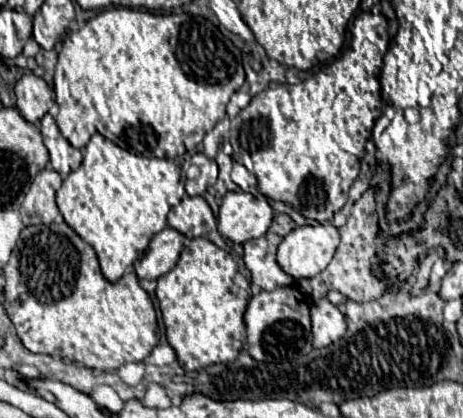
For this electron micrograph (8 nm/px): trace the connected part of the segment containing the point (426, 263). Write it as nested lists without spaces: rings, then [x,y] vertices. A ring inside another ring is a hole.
[[[439,247],[434,250],[433,253],[429,253],[420,263],[419,269],[416,274],[414,283],[410,285],[411,295],[420,295],[426,288],[428,280],[431,274],[432,266],[441,257],[444,256],[443,248]]]

